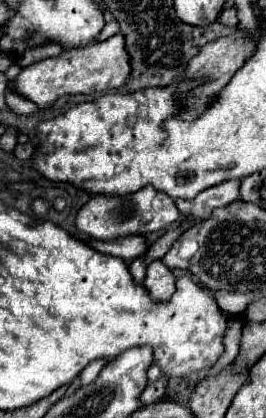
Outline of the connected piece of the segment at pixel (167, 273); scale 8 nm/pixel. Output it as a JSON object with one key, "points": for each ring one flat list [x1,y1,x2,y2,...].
{"points":[[154,259,148,265,144,287,148,287,148,291,152,291,150,295,154,299,158,299,158,301,170,299,170,295,174,293,174,283,176,283,176,277,172,275,172,271,168,267,164,267,162,259]]}

